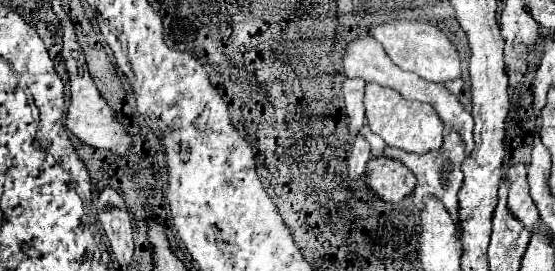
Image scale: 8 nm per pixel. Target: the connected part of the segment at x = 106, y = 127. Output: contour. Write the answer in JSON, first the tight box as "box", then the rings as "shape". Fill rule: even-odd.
{"box":[59,21,131,153],"shape":[[[59,21],[63,30],[61,37],[61,57],[65,59],[67,65],[67,73],[69,73],[69,85],[71,85],[71,103],[67,109],[67,129],[81,141],[87,143],[95,149],[109,149],[113,153],[129,153],[131,151],[131,137],[125,131],[125,125],[121,125],[115,119],[115,111],[109,109],[109,105],[105,103],[105,99],[99,95],[87,65],[85,65],[85,57],[83,51],[79,47],[76,39],[75,27],[72,21]]]}

